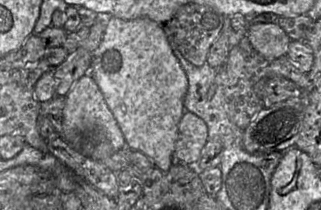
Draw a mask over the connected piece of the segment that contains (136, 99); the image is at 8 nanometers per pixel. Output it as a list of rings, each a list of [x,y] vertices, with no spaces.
[[[111,16],[99,47],[94,52],[89,74],[102,92],[123,133],[126,146],[130,150],[144,153],[150,157],[155,167],[167,171],[173,163],[178,123],[186,111],[183,101],[188,90],[188,79],[169,47],[164,26],[147,17],[124,20]]]

